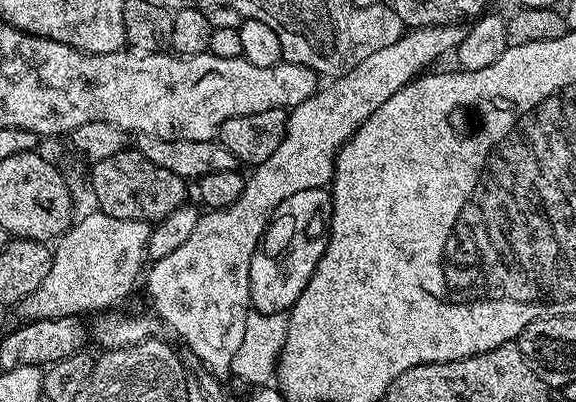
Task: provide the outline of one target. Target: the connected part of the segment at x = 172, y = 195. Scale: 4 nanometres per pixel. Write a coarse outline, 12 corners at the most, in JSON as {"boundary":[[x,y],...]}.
{"boundary":[[128,148],[91,169],[100,211],[163,221],[188,183]]}

